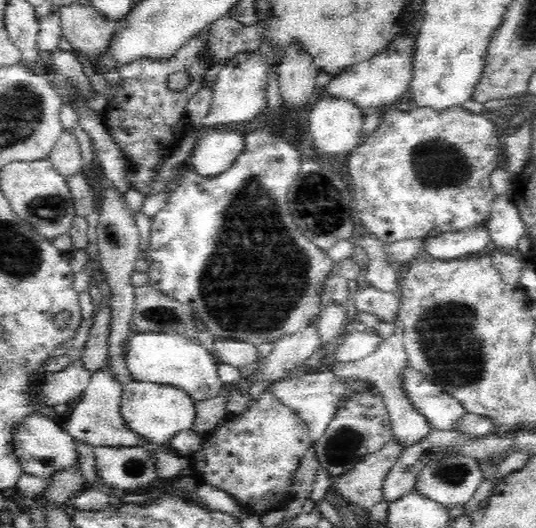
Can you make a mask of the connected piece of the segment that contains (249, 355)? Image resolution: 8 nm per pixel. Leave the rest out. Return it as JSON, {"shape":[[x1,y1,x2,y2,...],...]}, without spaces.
{"shape":[[229,338,216,339,215,349,218,363,225,363,239,369,259,361,258,347,247,342]]}

